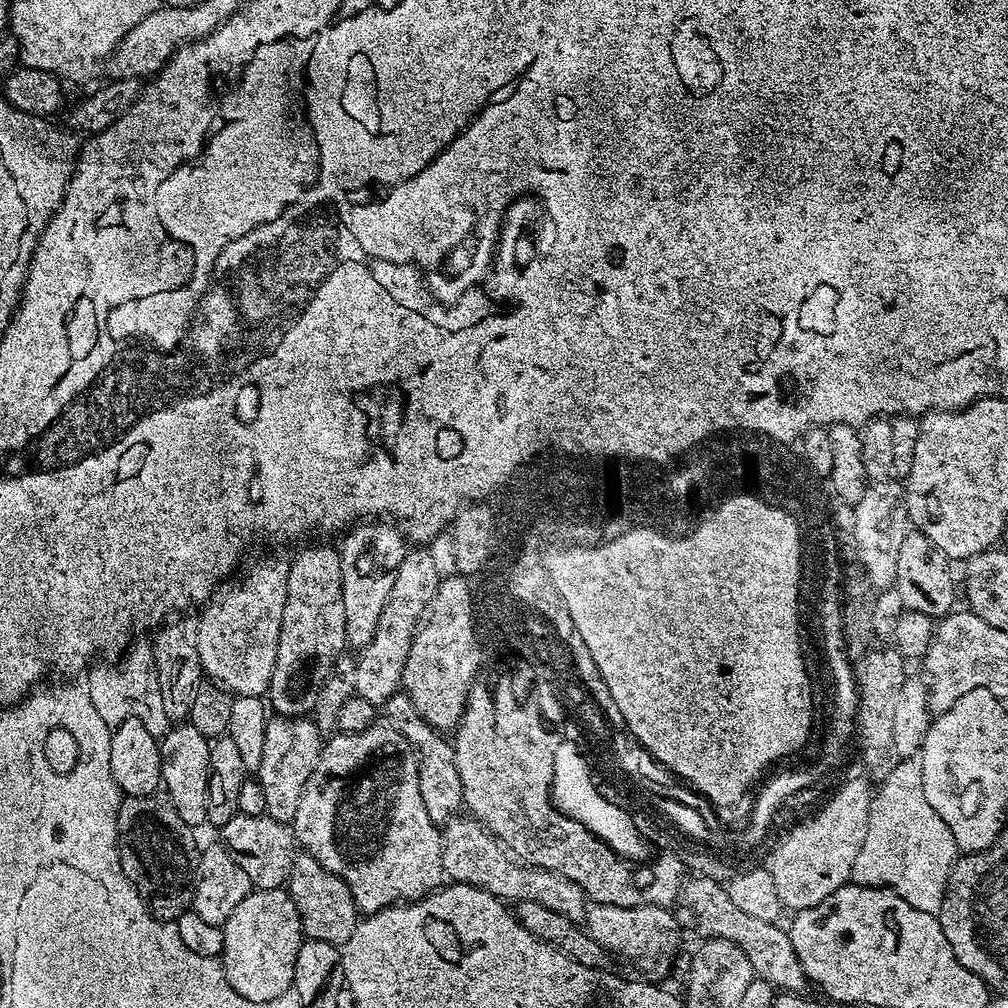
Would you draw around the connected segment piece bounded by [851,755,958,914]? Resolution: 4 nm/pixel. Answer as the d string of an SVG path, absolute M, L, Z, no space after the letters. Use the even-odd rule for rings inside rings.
M919 755L897 759L890 774L879 781L875 789L868 825L866 842L858 850L852 867L853 884L864 884L868 888L891 888L914 910L939 913L948 875L958 859L958 849L950 826L934 814L934 806L926 802L922 790L922 762Z

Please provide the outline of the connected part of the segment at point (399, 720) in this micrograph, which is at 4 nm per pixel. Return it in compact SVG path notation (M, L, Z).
M403 691L394 693L382 706L382 716L387 723L402 734L402 738L408 740L408 747L414 753L414 763L418 770L418 786L422 790L422 802L426 806L426 814L437 822L447 822L461 811L464 795L462 794L462 782L458 778L458 770L454 766L454 750L452 740L443 740L437 729L431 728L414 710L414 702Z

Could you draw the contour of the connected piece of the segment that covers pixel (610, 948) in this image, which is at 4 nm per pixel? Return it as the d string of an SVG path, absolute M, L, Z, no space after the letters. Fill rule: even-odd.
M605 904L587 905L583 927L613 957L621 956L637 968L639 975L648 982L663 981L663 976L672 968L676 960L676 951L680 948L681 929L676 917L667 908L643 904L634 908L606 906Z

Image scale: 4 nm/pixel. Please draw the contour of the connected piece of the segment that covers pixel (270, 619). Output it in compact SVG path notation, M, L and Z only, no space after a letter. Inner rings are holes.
M260 560L252 564L236 584L224 582L213 591L203 605L200 621L195 621L196 641L200 671L208 676L213 685L219 686L232 696L263 697L274 674L274 662L278 658L278 638L282 630L282 610L286 610L286 586L288 585L288 564L280 560Z

